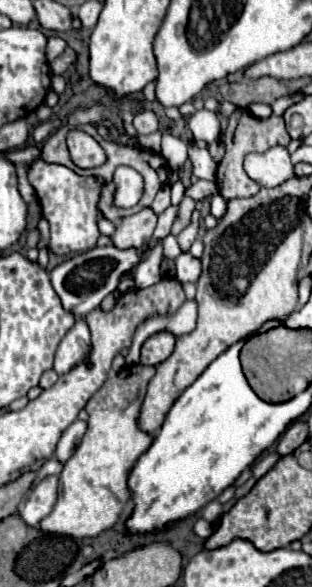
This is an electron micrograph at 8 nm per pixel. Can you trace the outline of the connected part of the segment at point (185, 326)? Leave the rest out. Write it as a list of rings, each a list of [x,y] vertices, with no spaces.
[[[186,300],[178,312],[174,314],[156,314],[156,316],[150,316],[146,318],[138,328],[136,328],[136,334],[132,338],[132,346],[130,346],[130,352],[126,356],[126,364],[138,364],[138,358],[140,358],[140,348],[142,344],[146,342],[148,336],[156,334],[156,332],[170,332],[174,336],[182,336],[182,334],[188,334],[196,328],[196,302],[194,300]]]

